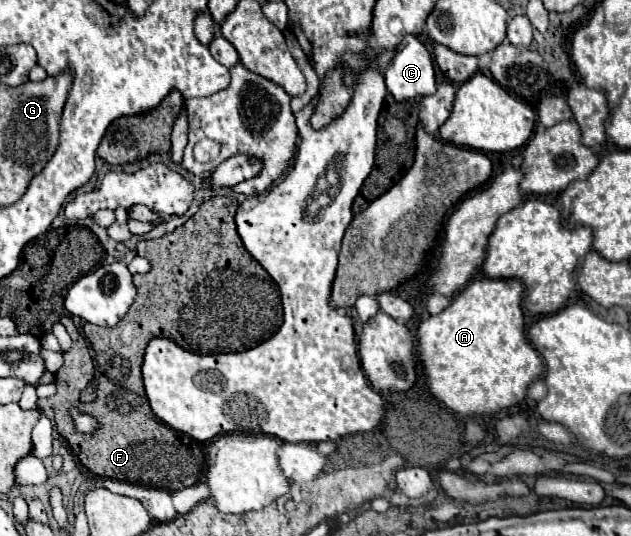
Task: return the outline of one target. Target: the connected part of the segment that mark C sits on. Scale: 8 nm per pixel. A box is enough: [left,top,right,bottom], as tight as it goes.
[383,34,435,102]

